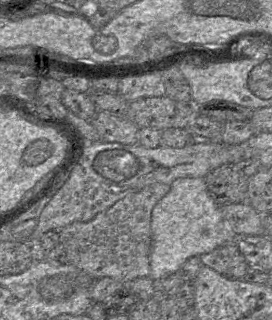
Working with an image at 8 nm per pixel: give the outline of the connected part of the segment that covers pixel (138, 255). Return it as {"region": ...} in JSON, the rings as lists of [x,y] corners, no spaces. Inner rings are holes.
{"region":[[[152,183],[118,200],[87,222],[73,222],[59,230],[59,241],[67,252],[67,263],[78,267],[94,279],[111,277],[128,284],[138,277],[150,276],[151,216],[154,206],[170,190],[170,184]]]}

